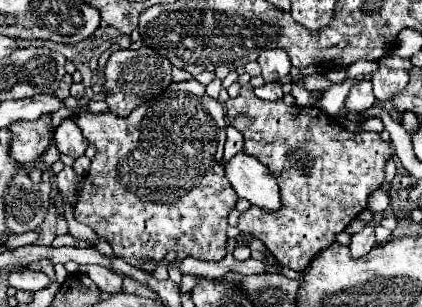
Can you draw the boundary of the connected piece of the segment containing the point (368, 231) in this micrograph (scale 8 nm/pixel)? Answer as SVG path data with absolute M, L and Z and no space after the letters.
M368 224L360 232L356 232L352 236L352 242L350 242L350 250L352 250L354 258L366 256L374 246L376 246L376 236L374 236L374 226L372 224Z

